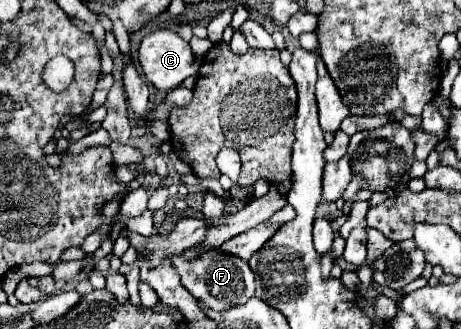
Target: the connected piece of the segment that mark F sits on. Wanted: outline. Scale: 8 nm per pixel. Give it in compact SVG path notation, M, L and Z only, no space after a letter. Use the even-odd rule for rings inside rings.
M212 250L194 262L184 262L182 256L176 256L176 258L172 258L172 264L180 272L184 288L188 288L188 292L194 298L202 300L214 312L226 312L234 306L246 304L254 296L254 274L252 274L248 262L244 262L236 256L224 256L218 250Z

